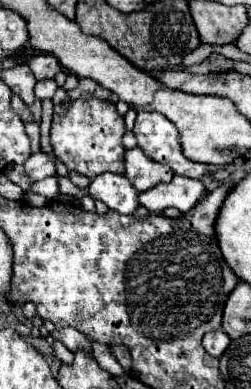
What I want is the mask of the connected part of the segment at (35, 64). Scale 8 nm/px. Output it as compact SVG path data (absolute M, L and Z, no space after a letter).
M39 53L29 59L29 68L35 74L37 80L49 80L55 78L55 74L61 70L61 64L51 54Z

